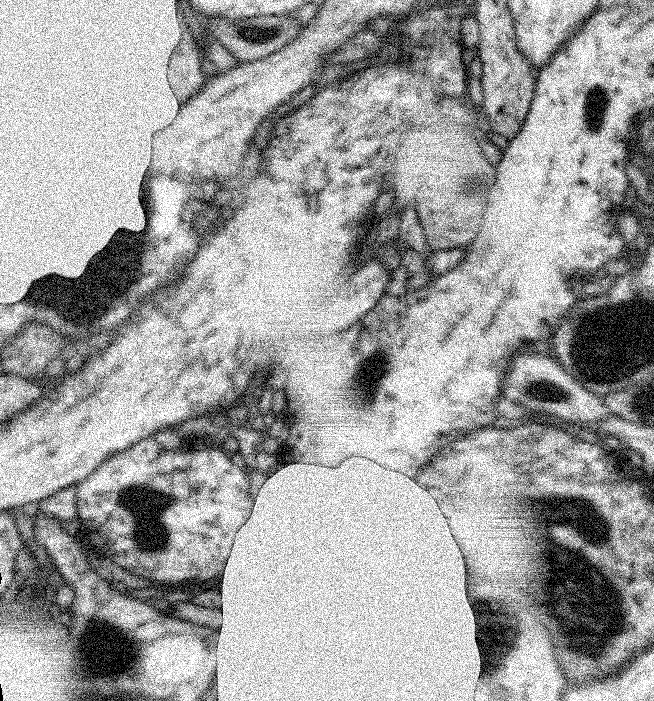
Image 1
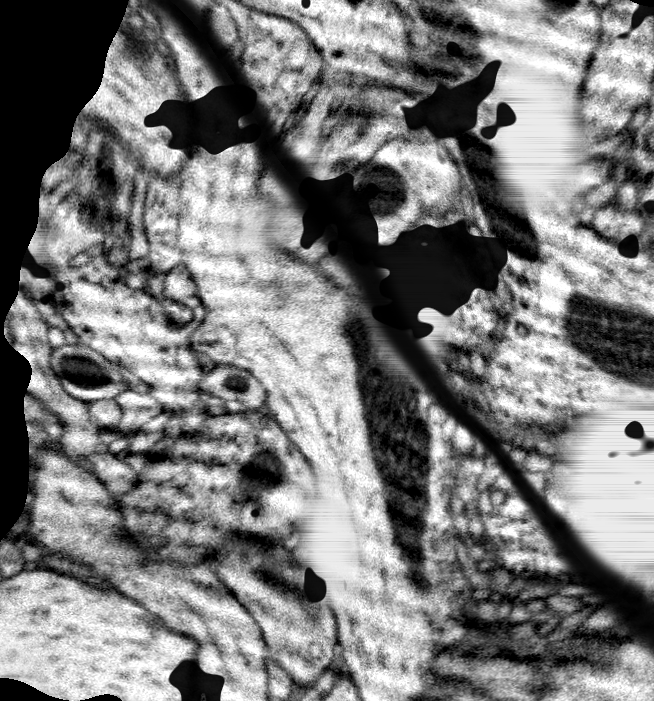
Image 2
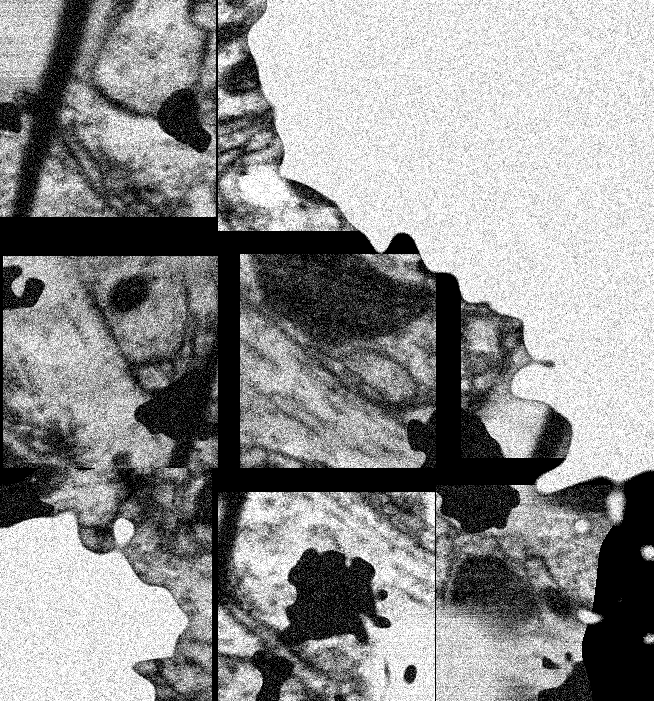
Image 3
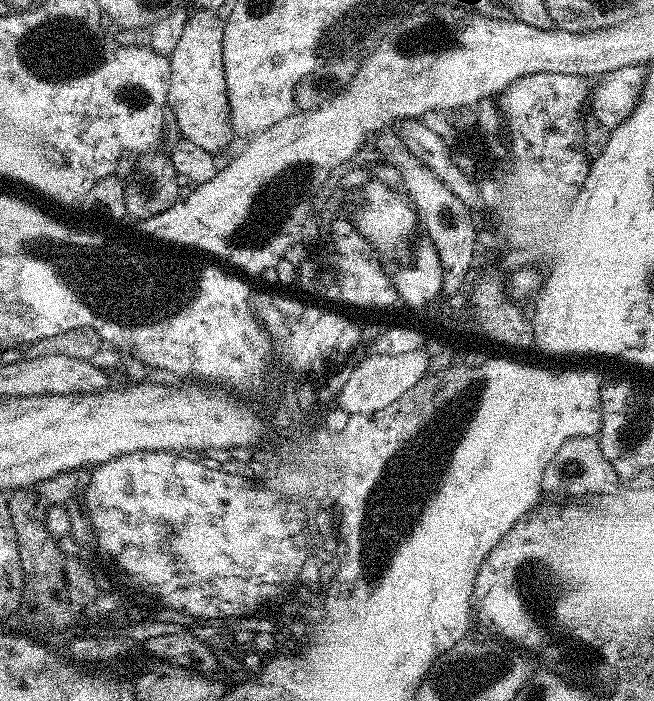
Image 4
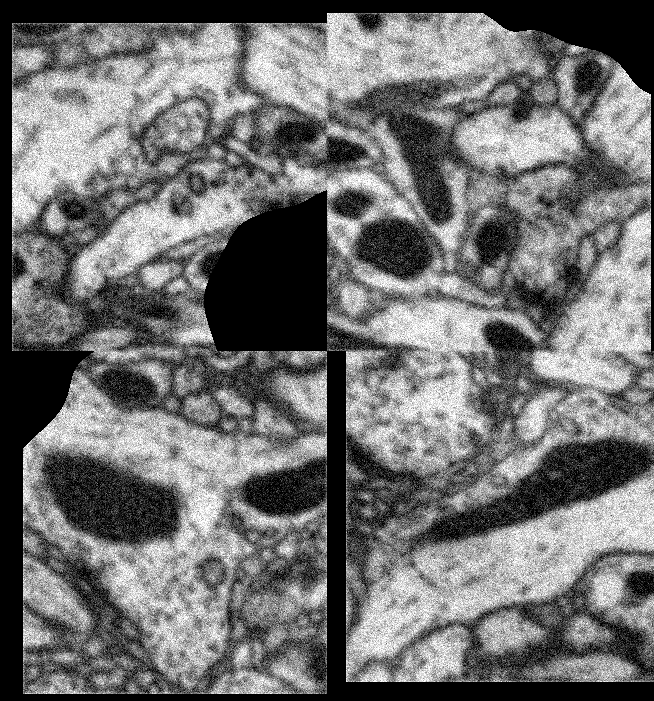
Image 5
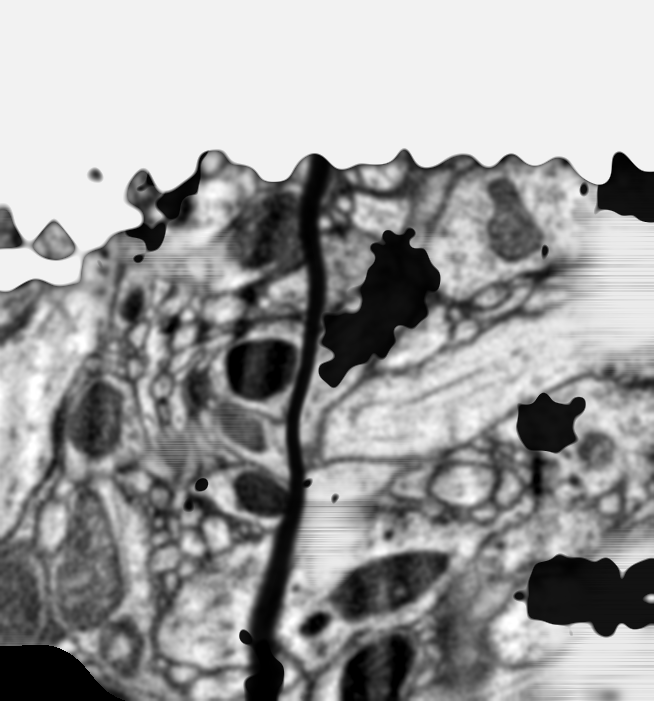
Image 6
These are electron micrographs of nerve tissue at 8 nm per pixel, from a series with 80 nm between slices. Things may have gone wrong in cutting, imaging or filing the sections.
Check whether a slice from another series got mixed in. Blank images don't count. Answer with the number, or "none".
6

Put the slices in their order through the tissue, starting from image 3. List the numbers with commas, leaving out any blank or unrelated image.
3, 1, 4, 2, 5

